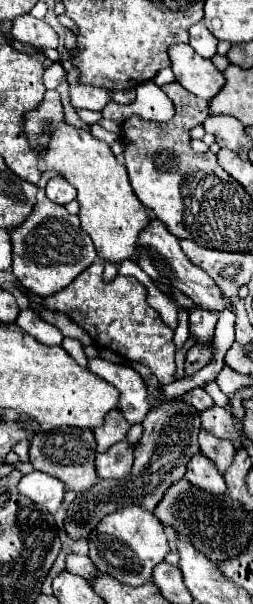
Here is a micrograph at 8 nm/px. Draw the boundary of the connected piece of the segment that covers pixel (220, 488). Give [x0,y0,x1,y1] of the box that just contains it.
[186,454,226,496]

